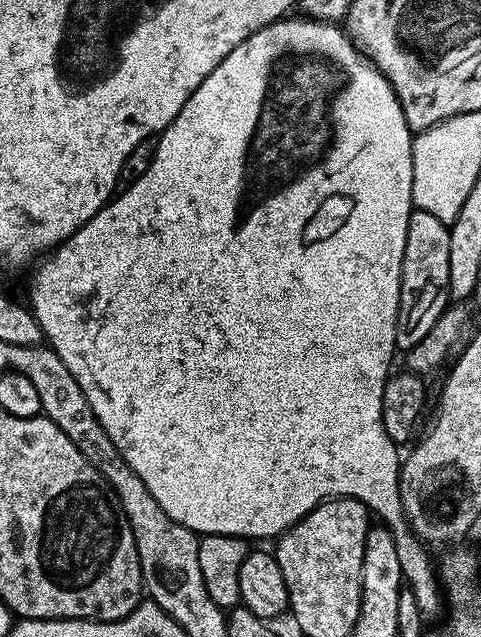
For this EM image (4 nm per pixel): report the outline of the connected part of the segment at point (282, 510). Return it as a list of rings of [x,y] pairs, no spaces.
[[[305,16],[294,17],[280,18],[277,22],[260,28],[252,36],[248,36],[248,40],[244,40],[244,44],[236,44],[236,48],[232,48],[232,52],[228,52],[228,56],[224,56],[224,60],[220,60],[220,64],[216,68],[212,68],[212,72],[206,77],[204,84],[200,84],[200,88],[196,88],[196,92],[192,92],[192,96],[184,104],[184,108],[180,108],[176,120],[172,120],[172,124],[168,124],[168,128],[157,135],[154,159],[148,168],[148,172],[144,172],[144,176],[140,176],[140,180],[129,183],[125,187],[126,191],[123,189],[121,193],[111,198],[98,215],[85,222],[67,242],[57,247],[41,263],[43,266],[35,272],[34,279],[30,282],[28,305],[40,324],[45,341],[50,349],[56,352],[56,356],[60,356],[60,360],[64,360],[68,372],[72,372],[72,376],[76,376],[76,384],[80,384],[84,396],[88,396],[88,404],[92,404],[92,412],[96,412],[96,420],[100,420],[100,425],[103,426],[104,432],[108,432],[112,444],[116,444],[116,448],[120,448],[120,456],[124,456],[124,460],[128,460],[132,472],[136,472],[136,476],[140,476],[140,480],[144,480],[148,492],[152,492],[152,496],[156,496],[156,504],[160,504],[160,508],[164,508],[164,512],[168,512],[168,516],[172,516],[172,520],[184,524],[184,528],[194,531],[199,536],[203,534],[223,534],[224,536],[236,536],[247,540],[253,540],[253,538],[271,538],[271,540],[274,540],[329,498],[355,498],[372,512],[375,519],[381,520],[392,532],[392,536],[396,540],[396,548],[400,552],[400,572],[405,585],[412,588],[423,619],[430,620],[441,612],[442,606],[444,610],[444,591],[440,585],[439,577],[436,575],[435,559],[434,562],[430,559],[431,551],[414,535],[414,529],[410,527],[410,521],[406,519],[404,504],[400,496],[400,480],[398,479],[400,473],[399,447],[390,439],[388,432],[384,432],[384,420],[382,419],[384,388],[386,387],[386,379],[392,373],[390,361],[393,360],[394,354],[396,355],[395,340],[398,305],[400,304],[400,276],[404,264],[404,244],[408,240],[408,220],[414,206],[412,200],[412,148],[414,147],[414,140],[412,132],[404,120],[404,112],[400,108],[400,100],[396,96],[392,84],[388,84],[388,80],[377,70],[373,62],[355,47],[354,41],[350,39],[345,29],[338,24],[314,22],[311,18]]]

